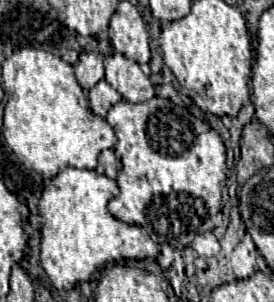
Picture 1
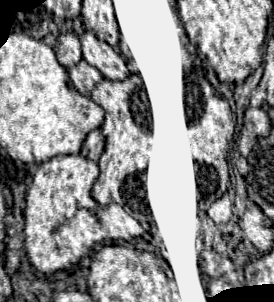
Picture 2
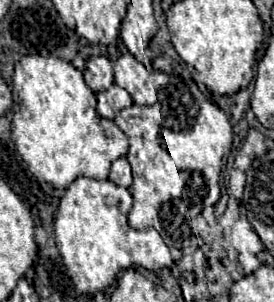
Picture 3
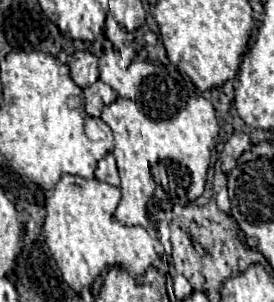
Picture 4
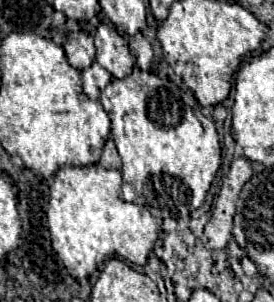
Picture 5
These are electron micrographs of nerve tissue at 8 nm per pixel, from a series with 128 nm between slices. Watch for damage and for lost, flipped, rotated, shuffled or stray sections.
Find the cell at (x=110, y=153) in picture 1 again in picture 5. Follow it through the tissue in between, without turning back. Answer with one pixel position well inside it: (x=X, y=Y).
(x=110, y=160)

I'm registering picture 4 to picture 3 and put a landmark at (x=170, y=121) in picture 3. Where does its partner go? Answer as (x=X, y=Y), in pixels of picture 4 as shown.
(x=156, y=113)

